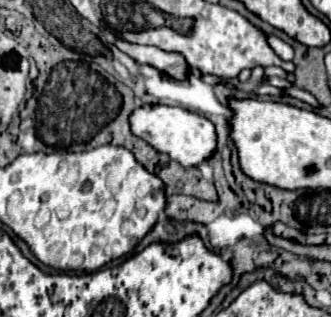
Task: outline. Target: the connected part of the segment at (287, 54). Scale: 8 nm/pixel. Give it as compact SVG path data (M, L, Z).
M266 33L266 39L268 39L268 45L274 49L274 53L276 53L278 57L282 57L284 61L292 61L294 49L292 49L288 43L284 43L282 39L278 39L278 37L274 37L274 35L268 35L268 33Z

